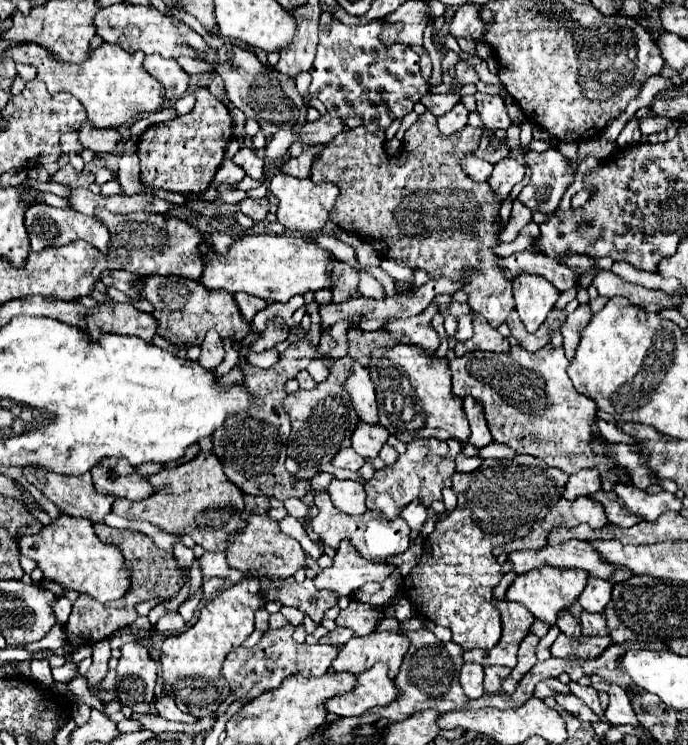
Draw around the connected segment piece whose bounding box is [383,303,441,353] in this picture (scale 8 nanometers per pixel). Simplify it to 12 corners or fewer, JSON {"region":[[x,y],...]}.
{"region":[[431,303],[421,315],[391,319],[383,329],[391,335],[409,335],[415,345],[435,353],[441,337],[433,329]]}

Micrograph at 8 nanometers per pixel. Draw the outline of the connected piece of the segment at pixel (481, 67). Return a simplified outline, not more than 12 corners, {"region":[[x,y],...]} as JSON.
{"region":[[463,52],[462,60],[469,60],[481,81],[502,85],[498,75],[490,74],[485,61]]}

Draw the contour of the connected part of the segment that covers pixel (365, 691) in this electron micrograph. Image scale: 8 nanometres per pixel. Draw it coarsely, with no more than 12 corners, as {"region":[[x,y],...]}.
{"region":[[387,667],[357,675],[349,695],[325,703],[341,717],[363,715],[399,695]]}

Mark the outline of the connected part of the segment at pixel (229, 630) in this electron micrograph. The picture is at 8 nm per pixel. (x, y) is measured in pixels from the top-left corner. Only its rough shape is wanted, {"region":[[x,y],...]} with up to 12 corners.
{"region":[[249,575],[163,641],[165,695],[197,717],[231,695],[221,663],[253,633]]}

